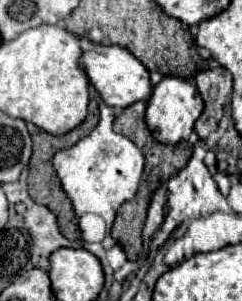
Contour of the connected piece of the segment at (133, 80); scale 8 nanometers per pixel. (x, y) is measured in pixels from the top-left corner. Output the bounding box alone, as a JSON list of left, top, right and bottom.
[82,44,152,108]

